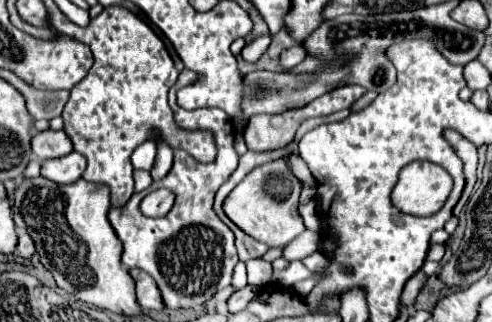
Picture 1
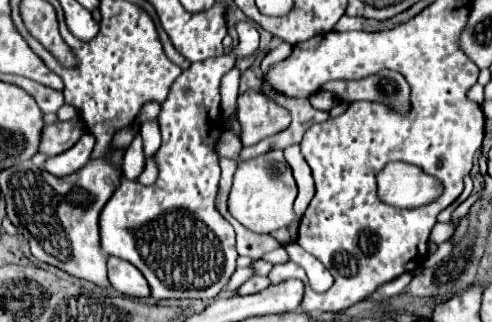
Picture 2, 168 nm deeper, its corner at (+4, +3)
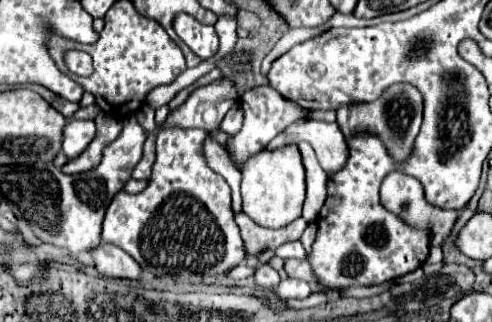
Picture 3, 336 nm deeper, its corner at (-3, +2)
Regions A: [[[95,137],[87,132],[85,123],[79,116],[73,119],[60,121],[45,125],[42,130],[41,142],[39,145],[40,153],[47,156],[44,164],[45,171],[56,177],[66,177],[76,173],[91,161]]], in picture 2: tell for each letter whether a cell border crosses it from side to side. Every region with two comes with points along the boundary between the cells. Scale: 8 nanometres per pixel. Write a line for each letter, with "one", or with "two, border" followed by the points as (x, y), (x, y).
A: two, border (87, 132), (66, 150), (59, 154), (47, 156)

